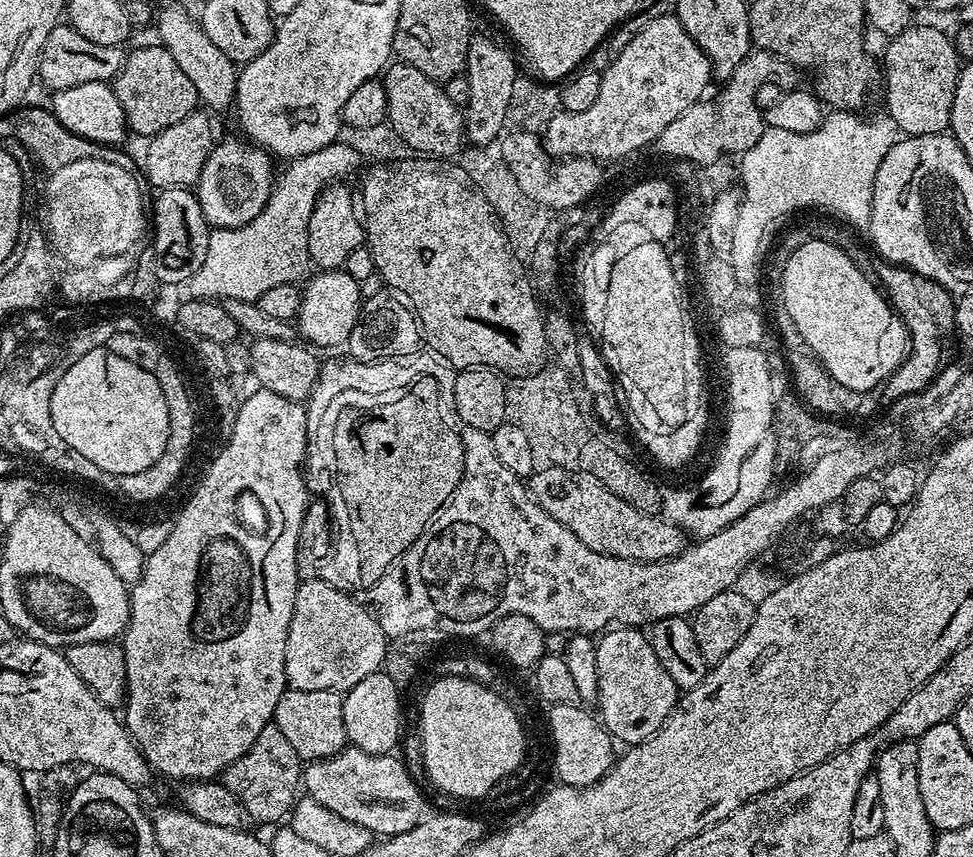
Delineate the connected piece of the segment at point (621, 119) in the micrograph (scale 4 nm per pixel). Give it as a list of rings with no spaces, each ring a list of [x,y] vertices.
[[[674,14],[659,16],[649,20],[648,25],[640,31],[622,50],[622,54],[611,57],[608,69],[603,69],[602,86],[598,99],[590,110],[581,112],[557,111],[547,121],[545,132],[542,132],[544,146],[548,153],[596,153],[598,156],[619,156],[622,152],[639,153],[639,148],[655,145],[656,139],[686,110],[691,104],[705,95],[708,83],[713,83],[712,64],[708,55],[690,38],[682,22]]]

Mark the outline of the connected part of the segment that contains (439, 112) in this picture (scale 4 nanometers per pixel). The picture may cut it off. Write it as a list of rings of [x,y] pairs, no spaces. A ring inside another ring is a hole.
[[[389,63],[383,73],[382,83],[386,90],[387,123],[391,125],[399,139],[404,144],[408,143],[416,151],[413,153],[419,154],[421,157],[438,160],[456,158],[460,152],[460,147],[465,147],[466,144],[466,116],[461,105],[450,102],[450,98],[446,98],[443,87],[437,81],[426,78],[426,74],[422,74],[422,70],[417,70],[415,66],[409,64]]]

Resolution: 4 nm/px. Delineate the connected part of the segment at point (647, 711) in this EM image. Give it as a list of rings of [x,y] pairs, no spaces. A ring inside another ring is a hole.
[[[616,626],[605,631],[596,640],[596,657],[598,658],[598,690],[595,703],[600,704],[599,719],[609,735],[619,743],[621,740],[624,746],[640,744],[654,735],[664,725],[669,714],[675,710],[678,689],[674,678],[670,678],[670,674],[662,670],[662,662],[658,662],[658,654],[654,654],[651,639],[639,628]]]

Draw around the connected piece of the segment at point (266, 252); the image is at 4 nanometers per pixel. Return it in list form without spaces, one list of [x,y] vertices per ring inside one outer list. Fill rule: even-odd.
[[[340,143],[322,146],[314,154],[295,157],[275,181],[268,204],[251,222],[237,228],[212,228],[208,234],[206,258],[187,281],[191,295],[217,302],[259,301],[270,286],[299,281],[308,260],[308,227],[320,193],[337,178],[362,164],[358,151]]]

